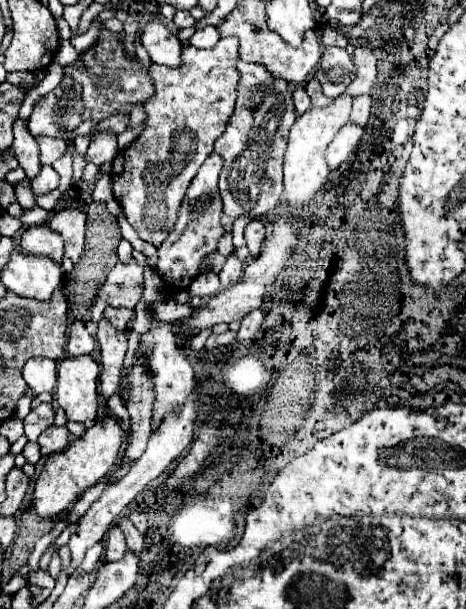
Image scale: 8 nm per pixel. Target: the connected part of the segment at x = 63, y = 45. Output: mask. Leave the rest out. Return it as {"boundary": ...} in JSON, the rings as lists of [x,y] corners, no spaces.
{"boundary":[[[65,38],[65,40],[61,40],[61,42],[59,42],[59,52],[57,52],[55,60],[57,60],[61,66],[65,66],[65,64],[75,62],[75,60],[77,60],[77,54],[79,54],[79,52],[73,48],[71,40],[69,40],[69,38]]]}

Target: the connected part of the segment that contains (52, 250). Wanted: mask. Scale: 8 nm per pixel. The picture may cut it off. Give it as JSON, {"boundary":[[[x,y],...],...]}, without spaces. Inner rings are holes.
{"boundary":[[[47,224],[31,226],[21,236],[21,250],[25,254],[49,256],[55,264],[61,264],[63,258],[63,238],[55,234]]]}

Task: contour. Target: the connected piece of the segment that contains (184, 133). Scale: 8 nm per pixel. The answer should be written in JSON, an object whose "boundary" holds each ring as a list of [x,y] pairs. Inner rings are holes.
{"boundary":[[[221,38],[209,50],[185,46],[181,68],[173,70],[159,64],[151,64],[149,68],[157,92],[145,104],[145,128],[129,148],[117,152],[113,158],[111,180],[113,196],[121,204],[127,222],[141,240],[153,246],[161,246],[171,226],[175,226],[189,182],[213,152],[215,140],[225,132],[227,118],[237,100],[237,50],[237,38]]]}

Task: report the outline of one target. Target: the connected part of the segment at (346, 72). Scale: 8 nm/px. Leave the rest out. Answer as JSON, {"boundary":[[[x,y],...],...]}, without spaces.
{"boundary":[[[325,48],[319,60],[317,80],[323,86],[323,94],[327,98],[337,98],[353,80],[355,80],[355,66],[351,56],[345,48]]]}

